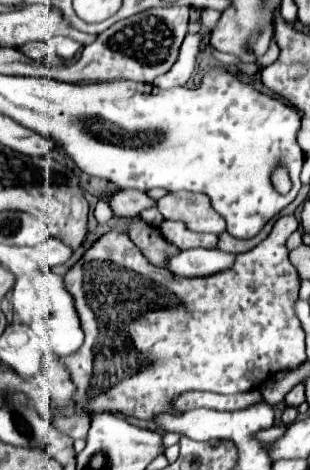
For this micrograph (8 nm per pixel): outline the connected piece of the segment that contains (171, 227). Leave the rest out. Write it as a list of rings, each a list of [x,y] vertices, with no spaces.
[[[162,220],[160,224],[150,224],[152,228],[160,230],[162,238],[168,240],[170,244],[176,244],[180,250],[188,250],[188,248],[216,248],[218,244],[218,236],[216,234],[198,234],[198,232],[190,232],[182,222],[172,222],[172,220]]]

